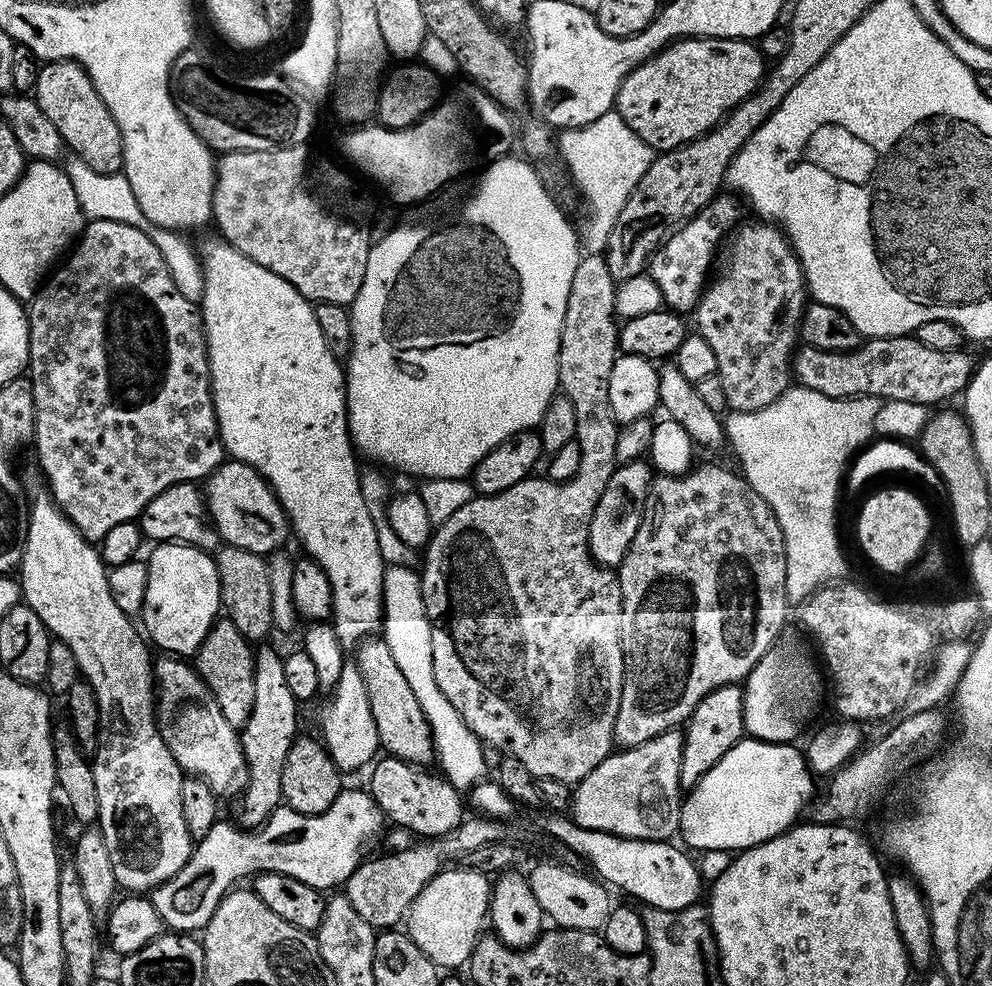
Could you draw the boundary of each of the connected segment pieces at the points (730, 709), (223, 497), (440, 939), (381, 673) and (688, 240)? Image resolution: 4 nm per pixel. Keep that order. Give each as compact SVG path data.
M727 684L702 698L686 721L682 766L680 767L680 787L691 790L700 779L740 740L745 739L744 730L744 690L743 687Z
M225 459L224 463L203 481L204 503L208 506L208 517L216 527L216 535L224 544L250 550L267 557L268 552L280 548L284 539L289 539L288 516L282 510L272 487L246 462Z
M452 866L447 870L442 870L441 872L439 872L436 877L433 878L427 886L425 886L422 892L418 894L416 898L414 898L411 906L411 911L408 912L406 916L406 931L408 935L411 936L412 941L416 943L416 945L418 946L418 950L422 950L422 954L426 954L432 960L433 964L436 965L437 969L440 970L460 970L456 968L463 969L465 965L467 965L468 959L472 956L472 951L474 950L476 941L479 940L482 935L482 929L480 929L480 927L482 927L483 924L485 927L486 917L490 912L490 901L492 899L492 884L490 883L490 880L487 880L487 878L484 877L480 872L471 872L471 870L468 868L456 867L460 866Z
M383 638L365 639L356 654L354 663L366 686L370 724L376 727L376 736L385 748L383 751L407 764L431 765L437 757L428 719L422 714L422 706L418 706L418 698L414 698L414 690L410 690L410 682L406 682L406 674L398 670L398 662L394 662L388 643Z
M717 195L716 199L705 206L697 216L681 224L657 248L656 253L648 262L647 275L652 276L654 282L658 282L658 290L662 290L664 304L673 312L688 314L695 309L700 300L700 294L706 287L704 275L707 274L708 267L716 256L716 247L719 246L720 239L724 235L727 237L741 223L740 208L736 205L737 197L724 195Z

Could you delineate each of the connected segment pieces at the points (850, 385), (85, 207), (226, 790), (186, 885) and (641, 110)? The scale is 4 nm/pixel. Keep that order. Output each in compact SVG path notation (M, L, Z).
M915 335L878 336L868 338L859 348L849 352L831 352L800 346L795 349L791 359L791 375L801 388L809 388L818 394L826 394L835 400L850 400L858 396L874 396L877 400L897 400L898 402L914 402L925 406L940 406L943 400L951 396L959 397L972 379L974 360L964 350L947 352L926 346L916 340Z
M75 158L69 159L69 161L69 164L66 164L66 171L85 217L88 220L126 222L130 226L142 230L142 234L146 234L146 238L150 238L150 242L154 242L154 246L158 246L158 254L162 254L162 262L166 262L178 290L182 290L182 294L187 300L199 301L200 297L204 295L202 260L198 252L192 249L191 242L184 237L187 235L171 228L158 228L150 223L146 214L142 214L142 210L134 198L134 190L130 190L130 182L123 174L115 176L98 174L98 170L90 170L90 166L86 166L86 162Z
M171 654L159 658L161 660L157 659L154 664L156 718L165 722L172 716L168 728L166 724L166 739L174 758L187 775L205 780L216 791L217 797L235 797L243 793L248 767L237 729L226 722L222 706L218 706L214 694L191 663Z
M345 787L338 794L338 798L334 798L330 810L326 810L321 816L298 814L298 810L281 806L275 808L269 814L268 821L255 830L243 830L235 823L227 824L224 818L217 819L216 824L210 826L206 838L199 840L193 847L192 857L186 862L186 866L182 866L182 870L178 870L174 878L151 889L150 899L154 910L158 910L162 922L173 933L196 934L208 925L214 910L220 905L221 898L235 885L232 883L243 876L251 877L253 874L273 872L298 878L298 882L306 882L306 886L314 886L321 890L336 887L339 889L365 859L364 847L379 834L380 827L382 832L386 824L386 817L374 802L372 793L363 787L360 788Z
M709 36L673 40L626 77L616 95L615 111L657 153L681 148L715 128L763 84L766 63L758 45L751 40Z

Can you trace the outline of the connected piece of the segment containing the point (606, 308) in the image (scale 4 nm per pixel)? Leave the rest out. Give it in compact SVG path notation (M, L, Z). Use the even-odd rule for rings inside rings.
M585 253L574 270L570 293L567 294L566 313L562 322L560 349L558 350L559 391L570 402L574 402L574 415L578 418L578 430L575 442L580 448L582 462L578 466L578 474L566 482L554 482L547 478L529 478L510 486L510 490L502 490L498 494L482 496L473 495L466 506L458 506L446 522L442 522L433 531L422 556L420 572L420 589L422 602L426 606L426 618L430 622L430 650L434 662L434 682L438 682L438 690L446 694L446 702L458 710L462 722L485 745L493 744L501 748L501 753L522 762L532 777L540 780L562 780L572 786L594 766L601 764L614 748L614 718L618 718L618 706L622 698L622 682L624 681L624 655L622 654L622 594L620 593L620 577L611 567L604 567L593 560L588 548L588 531L591 515L594 514L598 500L606 488L607 480L617 470L616 447L620 433L618 421L610 410L610 374L617 371L619 325L615 314L614 298L616 297L616 281L610 274L609 266L601 253Z

